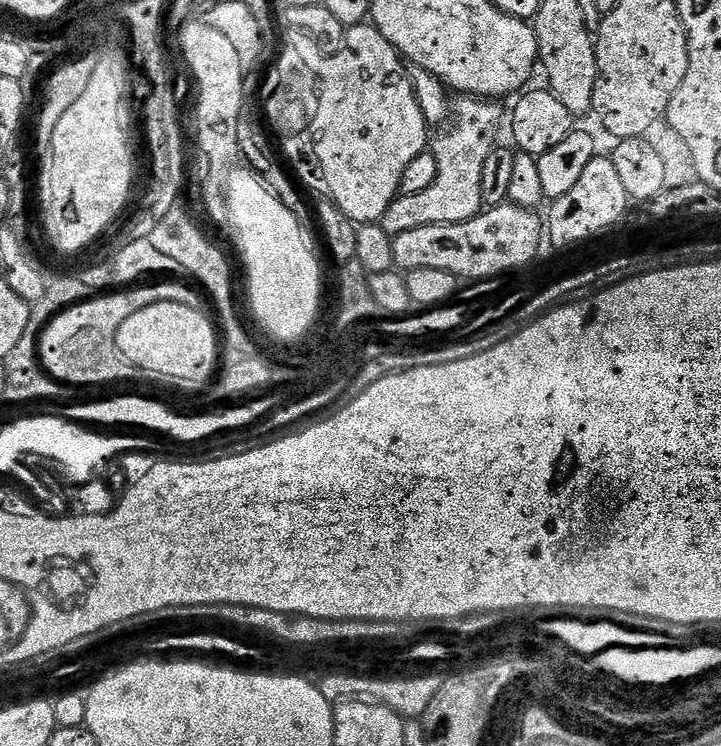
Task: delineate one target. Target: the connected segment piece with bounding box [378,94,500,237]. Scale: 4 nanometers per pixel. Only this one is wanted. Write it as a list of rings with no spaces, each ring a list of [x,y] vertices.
[[[478,96],[455,97],[451,105],[450,119],[435,133],[430,151],[436,155],[438,178],[422,194],[400,196],[392,201],[379,226],[388,236],[406,234],[406,230],[418,230],[418,226],[435,224],[457,224],[479,216],[485,211],[482,198],[482,170],[492,152],[497,147],[496,131],[500,128],[500,108],[495,99]]]

